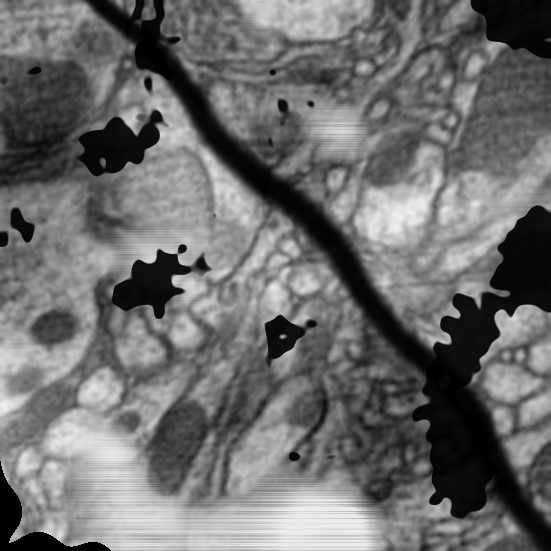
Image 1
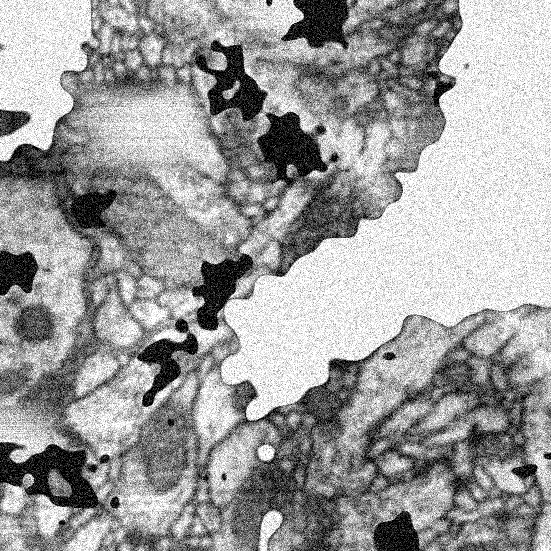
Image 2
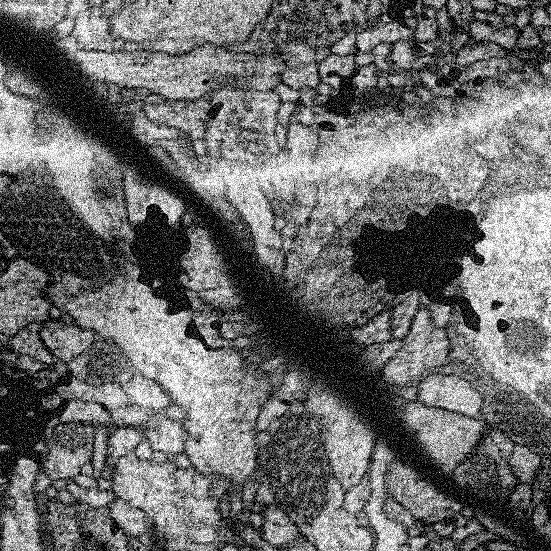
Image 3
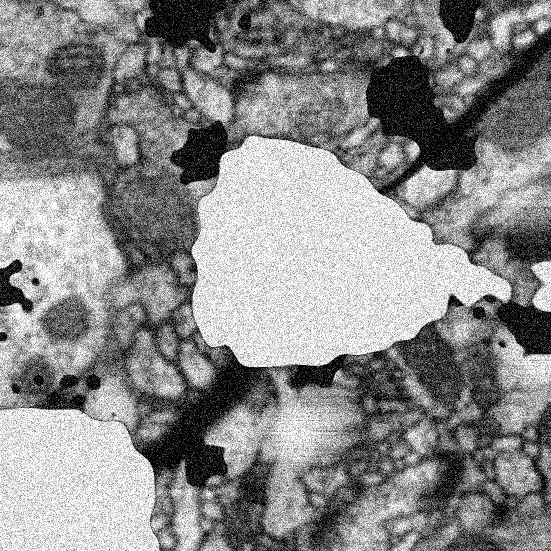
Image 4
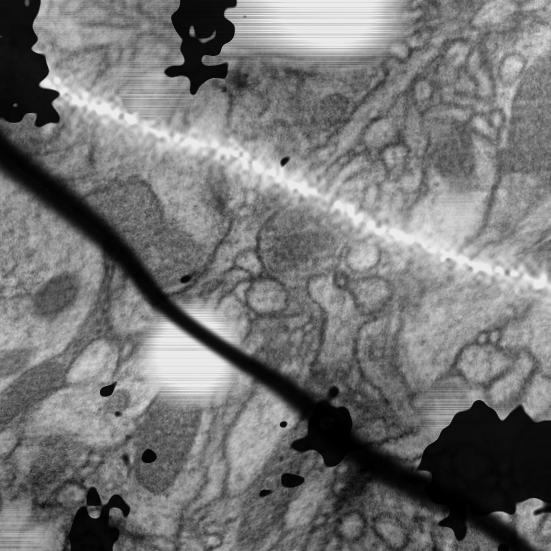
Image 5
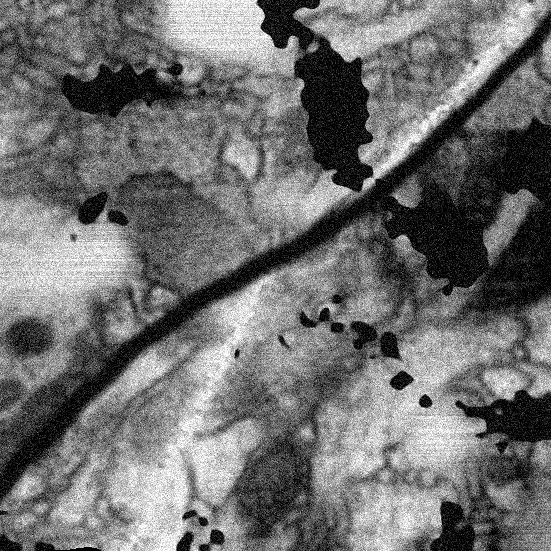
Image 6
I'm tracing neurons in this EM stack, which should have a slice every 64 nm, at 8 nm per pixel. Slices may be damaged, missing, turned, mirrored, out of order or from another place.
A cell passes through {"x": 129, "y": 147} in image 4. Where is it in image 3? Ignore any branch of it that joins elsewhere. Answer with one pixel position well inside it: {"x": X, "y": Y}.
{"x": 497, "y": 145}

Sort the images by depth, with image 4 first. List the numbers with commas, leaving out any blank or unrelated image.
4, 1, 5, 2, 3, 6

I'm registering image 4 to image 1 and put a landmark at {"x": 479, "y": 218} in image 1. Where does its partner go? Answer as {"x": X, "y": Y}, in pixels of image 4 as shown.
{"x": 497, "y": 188}

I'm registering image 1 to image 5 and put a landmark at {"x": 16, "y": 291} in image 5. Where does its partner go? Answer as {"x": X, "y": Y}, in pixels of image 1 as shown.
{"x": 7, "y": 324}

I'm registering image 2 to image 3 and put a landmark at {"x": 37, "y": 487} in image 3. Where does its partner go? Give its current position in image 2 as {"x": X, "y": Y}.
{"x": 537, "y": 500}

